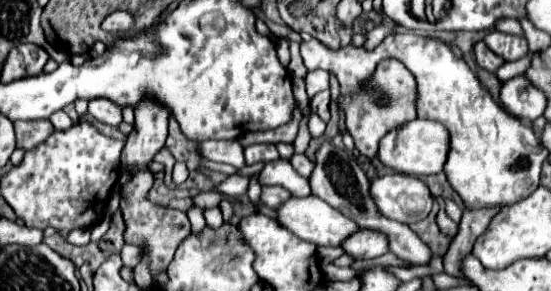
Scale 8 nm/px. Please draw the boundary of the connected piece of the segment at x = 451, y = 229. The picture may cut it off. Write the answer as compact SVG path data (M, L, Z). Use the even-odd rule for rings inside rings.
M441 197L434 198L436 198L435 200L440 205L440 210L436 217L436 225L438 225L438 229L452 241L452 239L458 235L458 223L454 223L454 221L447 216L444 200Z

